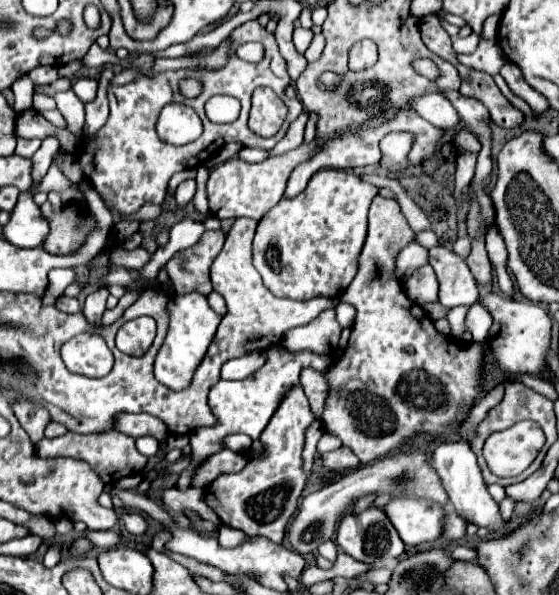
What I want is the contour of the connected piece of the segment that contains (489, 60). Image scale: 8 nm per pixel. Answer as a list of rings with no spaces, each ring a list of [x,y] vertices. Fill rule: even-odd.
[[[480,40],[478,48],[474,54],[458,54],[458,60],[464,64],[464,66],[470,66],[470,68],[476,68],[476,70],[484,70],[488,74],[498,74],[500,72],[500,66],[506,62],[504,54],[500,52],[498,44],[492,40],[492,42],[484,42]]]

